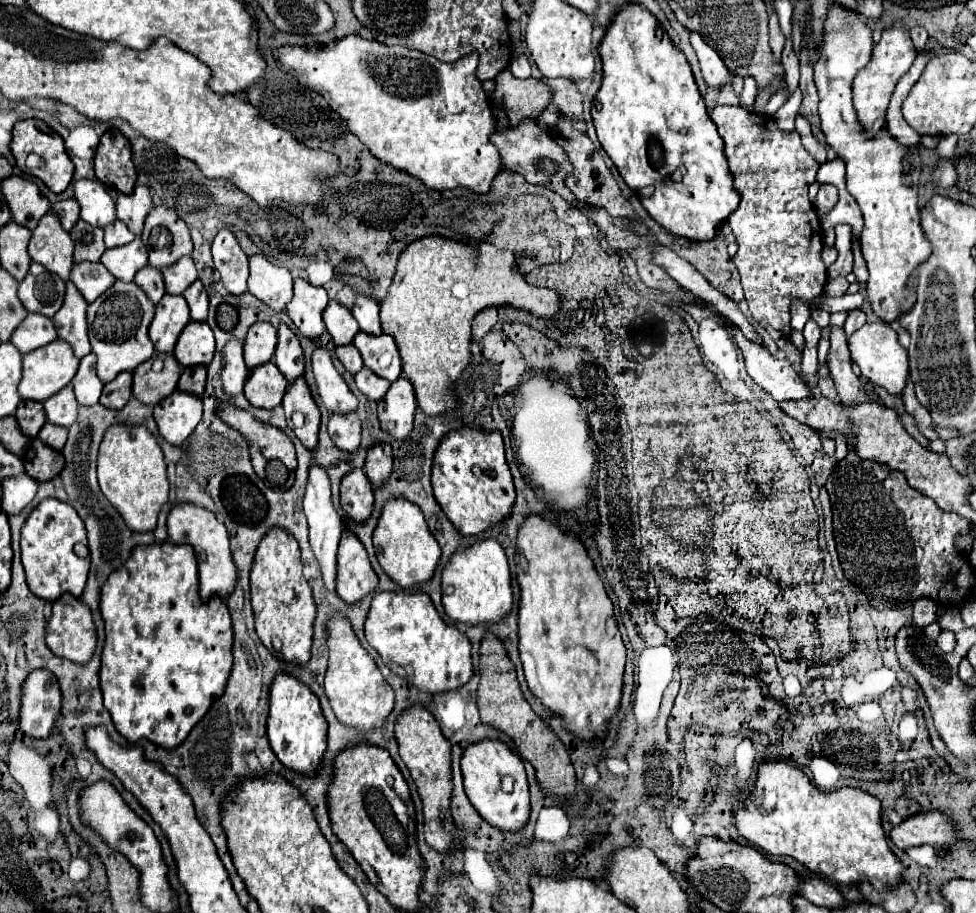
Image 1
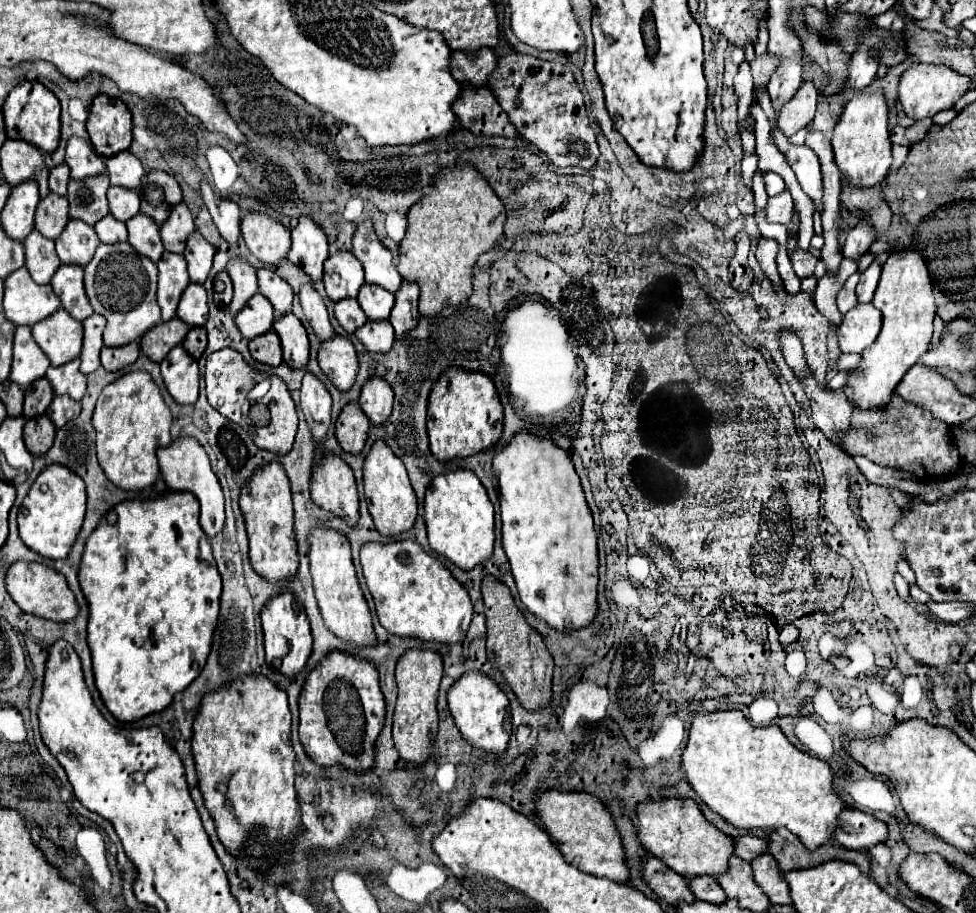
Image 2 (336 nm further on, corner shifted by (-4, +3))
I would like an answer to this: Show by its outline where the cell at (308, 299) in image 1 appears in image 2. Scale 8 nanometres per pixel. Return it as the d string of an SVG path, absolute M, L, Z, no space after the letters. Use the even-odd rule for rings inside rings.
M299 217L291 229L291 253L287 253L287 259L301 265L311 279L323 279L323 261L327 257L329 245L325 231L311 217Z

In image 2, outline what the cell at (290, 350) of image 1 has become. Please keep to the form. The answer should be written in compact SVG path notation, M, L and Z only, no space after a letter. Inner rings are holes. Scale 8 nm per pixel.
M261 267L257 269L257 279L259 279L259 293L263 293L277 315L283 315L291 311L291 301L293 301L293 289L289 283L285 283L273 269Z

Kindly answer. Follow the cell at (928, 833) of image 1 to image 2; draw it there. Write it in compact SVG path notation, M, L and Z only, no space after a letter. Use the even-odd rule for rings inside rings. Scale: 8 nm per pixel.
M849 807L839 813L839 827L835 829L835 841L839 845L855 851L867 851L885 839L887 825L873 815Z

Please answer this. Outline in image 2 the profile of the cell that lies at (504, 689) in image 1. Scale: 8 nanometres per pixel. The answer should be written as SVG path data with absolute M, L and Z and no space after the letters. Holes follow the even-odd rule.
M491 575L483 577L481 593L485 601L485 619L487 619L487 653L495 661L495 665L503 671L507 683L519 697L521 705L527 709L543 709L549 705L551 699L551 673L553 673L553 657L549 655L541 635L527 623L525 615L515 605L511 591L507 585L497 581ZM533 661L541 661L547 667L543 687L537 687L535 677L531 673Z

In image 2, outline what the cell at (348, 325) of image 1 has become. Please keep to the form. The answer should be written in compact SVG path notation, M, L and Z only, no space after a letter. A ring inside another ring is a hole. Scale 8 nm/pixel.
M337 249L327 257L323 283L331 301L357 297L359 287L365 283L363 265L351 255L351 251Z

